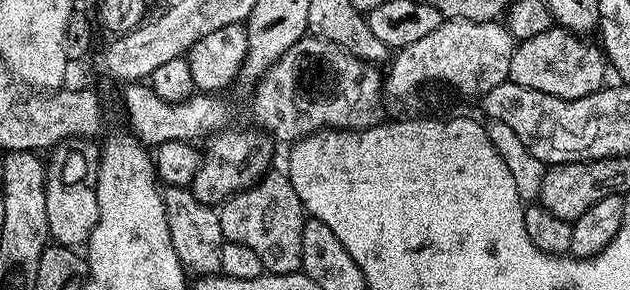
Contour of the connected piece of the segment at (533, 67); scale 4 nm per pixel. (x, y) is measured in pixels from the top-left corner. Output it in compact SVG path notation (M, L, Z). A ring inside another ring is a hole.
M552 25L549 32L518 43L509 64L510 81L565 100L577 100L604 89L607 74L609 78L607 55L598 45L587 47L583 42L586 41L572 30Z

